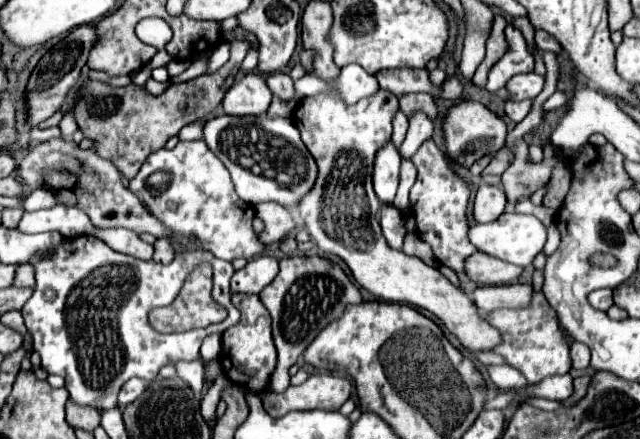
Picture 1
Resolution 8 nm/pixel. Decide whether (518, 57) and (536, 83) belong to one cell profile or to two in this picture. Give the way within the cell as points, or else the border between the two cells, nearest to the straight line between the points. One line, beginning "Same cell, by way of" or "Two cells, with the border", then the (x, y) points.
Two cells, with the border (505, 87), (508, 84), (508, 81), (512, 79), (512, 77), (515, 77), (519, 74), (531, 73), (532, 71), (534, 71)

